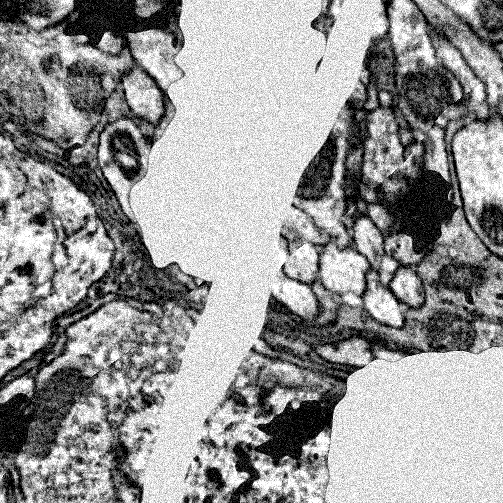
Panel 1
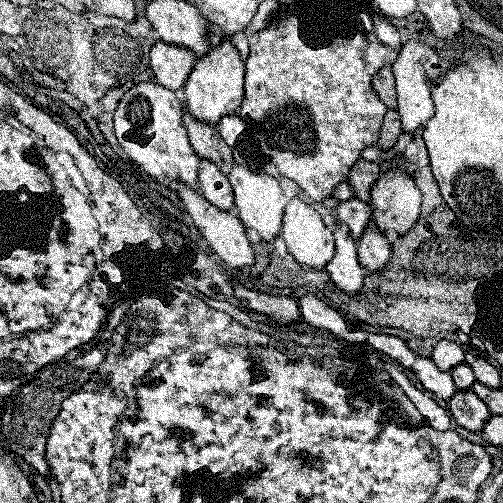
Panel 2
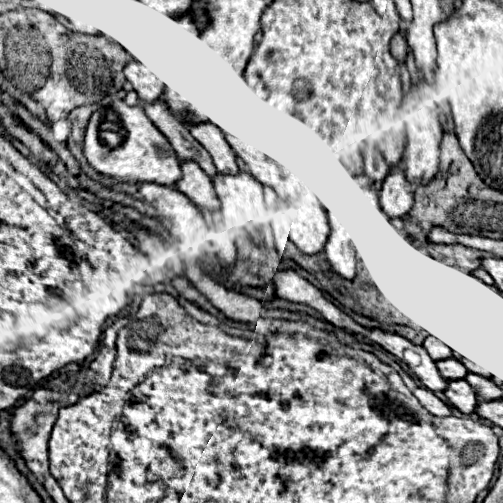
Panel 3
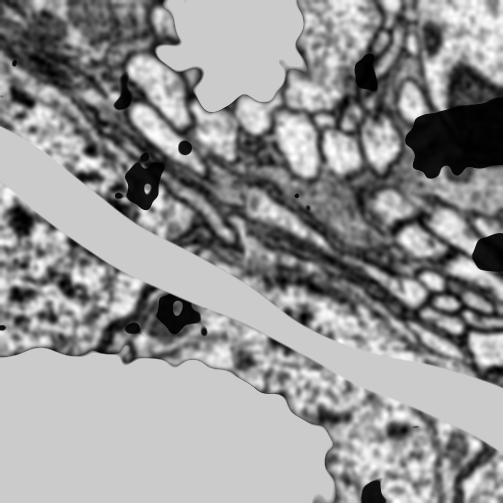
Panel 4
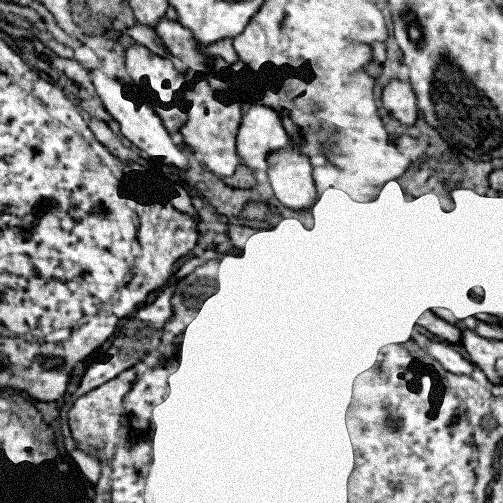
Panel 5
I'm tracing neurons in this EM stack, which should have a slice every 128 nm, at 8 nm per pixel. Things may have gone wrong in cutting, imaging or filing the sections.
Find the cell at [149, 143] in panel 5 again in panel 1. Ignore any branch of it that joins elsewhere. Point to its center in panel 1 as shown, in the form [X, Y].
[299, 299]

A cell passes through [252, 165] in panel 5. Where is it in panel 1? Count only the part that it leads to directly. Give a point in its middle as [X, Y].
[301, 259]

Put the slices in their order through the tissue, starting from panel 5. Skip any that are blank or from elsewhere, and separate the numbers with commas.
5, 4, 3, 2, 1

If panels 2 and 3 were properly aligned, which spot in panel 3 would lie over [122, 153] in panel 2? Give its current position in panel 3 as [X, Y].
[94, 190]

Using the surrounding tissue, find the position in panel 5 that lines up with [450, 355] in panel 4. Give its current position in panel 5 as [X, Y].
[457, 383]

